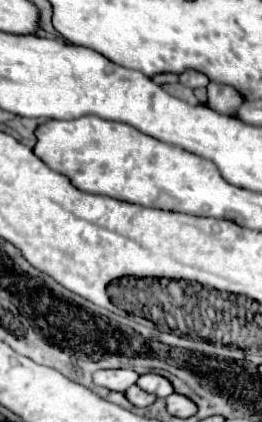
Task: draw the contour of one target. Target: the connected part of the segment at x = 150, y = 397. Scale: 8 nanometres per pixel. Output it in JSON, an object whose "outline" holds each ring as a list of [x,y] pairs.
{"outline":[[[130,386],[130,390],[126,392],[126,398],[128,398],[134,406],[150,406],[150,404],[156,400],[154,394],[142,392],[138,386]]]}

